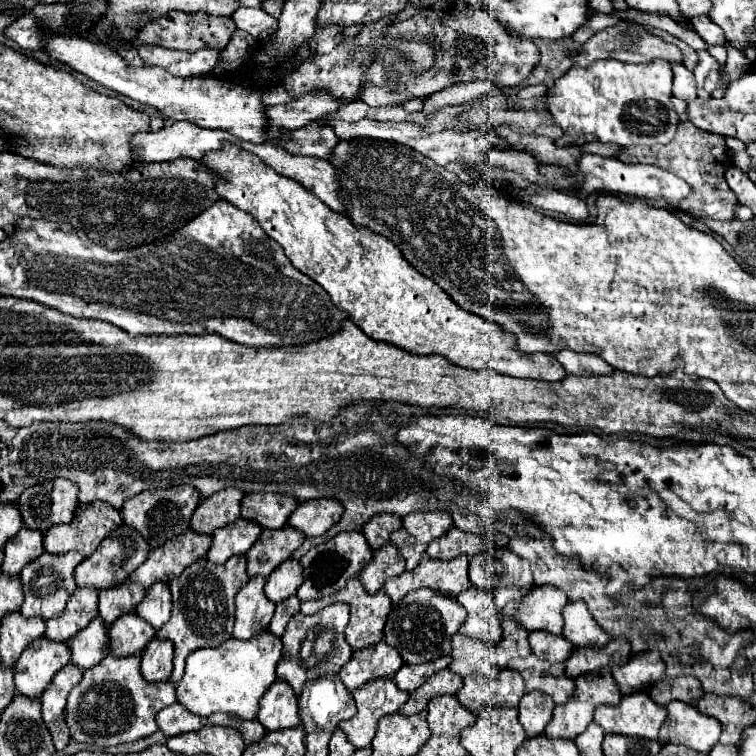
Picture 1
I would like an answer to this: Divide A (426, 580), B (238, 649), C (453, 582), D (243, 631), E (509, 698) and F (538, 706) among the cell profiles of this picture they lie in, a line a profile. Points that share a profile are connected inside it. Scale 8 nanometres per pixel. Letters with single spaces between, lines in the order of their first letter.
A C
B
D
E
F

